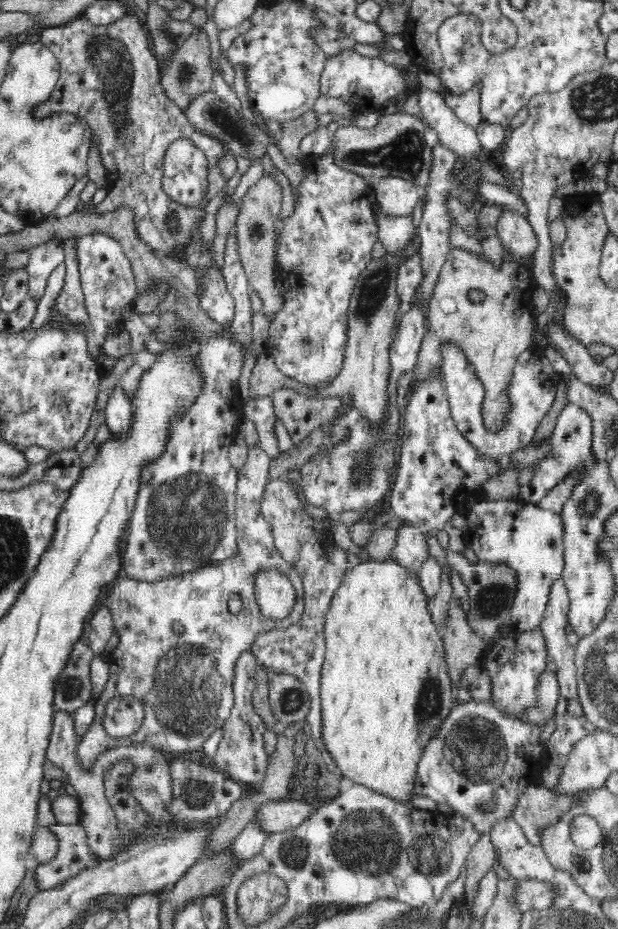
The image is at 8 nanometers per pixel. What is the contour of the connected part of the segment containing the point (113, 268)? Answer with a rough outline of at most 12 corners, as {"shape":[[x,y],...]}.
{"shape":[[101,232],[76,238],[92,328],[90,355],[134,302],[123,246]]}

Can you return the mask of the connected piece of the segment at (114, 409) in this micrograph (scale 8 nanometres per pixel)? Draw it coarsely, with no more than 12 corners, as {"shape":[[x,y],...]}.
{"shape":[[120,386],[110,394],[105,423],[115,436],[132,428],[132,404]]}

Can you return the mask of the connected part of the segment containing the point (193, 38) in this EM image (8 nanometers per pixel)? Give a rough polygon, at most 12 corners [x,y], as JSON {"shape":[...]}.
{"shape":[[187,36],[160,85],[181,111],[213,89],[208,36]]}

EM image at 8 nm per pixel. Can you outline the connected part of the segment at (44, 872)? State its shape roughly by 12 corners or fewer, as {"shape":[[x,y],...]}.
{"shape":[[56,823],[58,852],[36,868],[40,891],[60,886],[92,862],[86,830]]}

